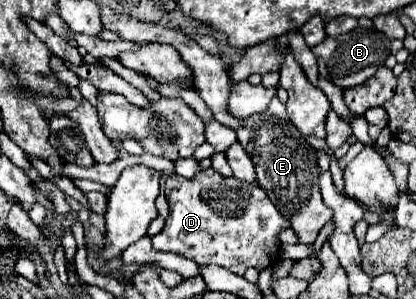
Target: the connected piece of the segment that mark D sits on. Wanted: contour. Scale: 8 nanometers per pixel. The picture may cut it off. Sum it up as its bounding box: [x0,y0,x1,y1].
[153,168,287,276]

